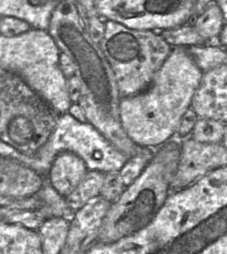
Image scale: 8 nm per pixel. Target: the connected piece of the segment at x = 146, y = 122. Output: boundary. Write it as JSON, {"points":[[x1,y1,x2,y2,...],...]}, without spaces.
{"points":[[172,47,150,86,138,94,120,99,122,127,128,137,140,147,158,148,176,139,180,120,190,107,203,75,185,49,186,47]]}

